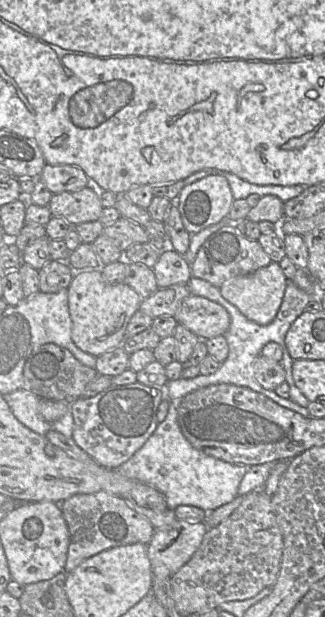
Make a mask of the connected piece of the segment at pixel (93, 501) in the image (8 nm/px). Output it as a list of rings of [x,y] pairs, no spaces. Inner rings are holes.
[[[99,491],[93,494],[74,495],[61,502],[61,511],[69,531],[69,547],[64,567],[65,573],[73,571],[83,561],[110,548],[137,543],[148,545],[155,532],[150,522],[130,508],[123,498],[105,491]]]

